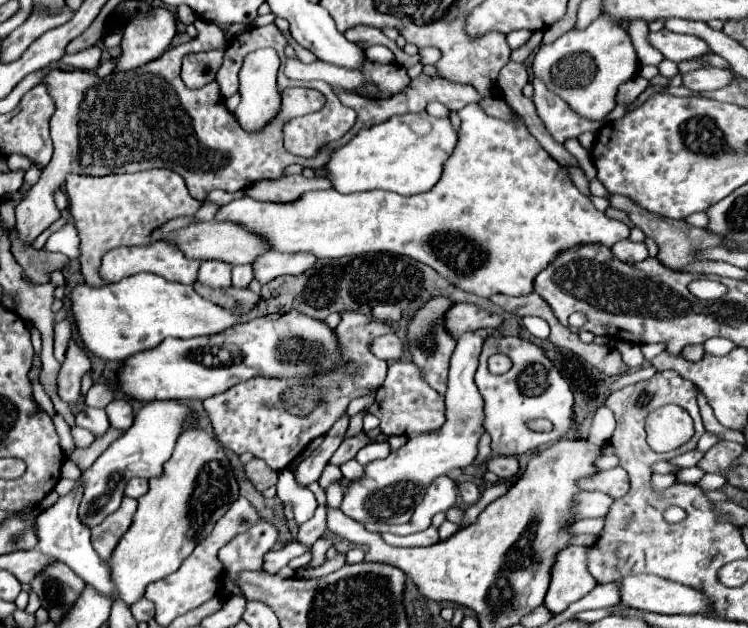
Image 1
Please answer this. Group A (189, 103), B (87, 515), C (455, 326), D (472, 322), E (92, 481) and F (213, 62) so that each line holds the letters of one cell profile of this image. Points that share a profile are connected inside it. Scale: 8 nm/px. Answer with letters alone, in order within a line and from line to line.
A
B E
C D
F

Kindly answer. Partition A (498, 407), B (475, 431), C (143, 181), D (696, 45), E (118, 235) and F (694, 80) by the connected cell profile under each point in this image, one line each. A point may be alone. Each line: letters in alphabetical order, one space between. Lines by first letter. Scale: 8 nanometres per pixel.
A
B
C E
D
F

